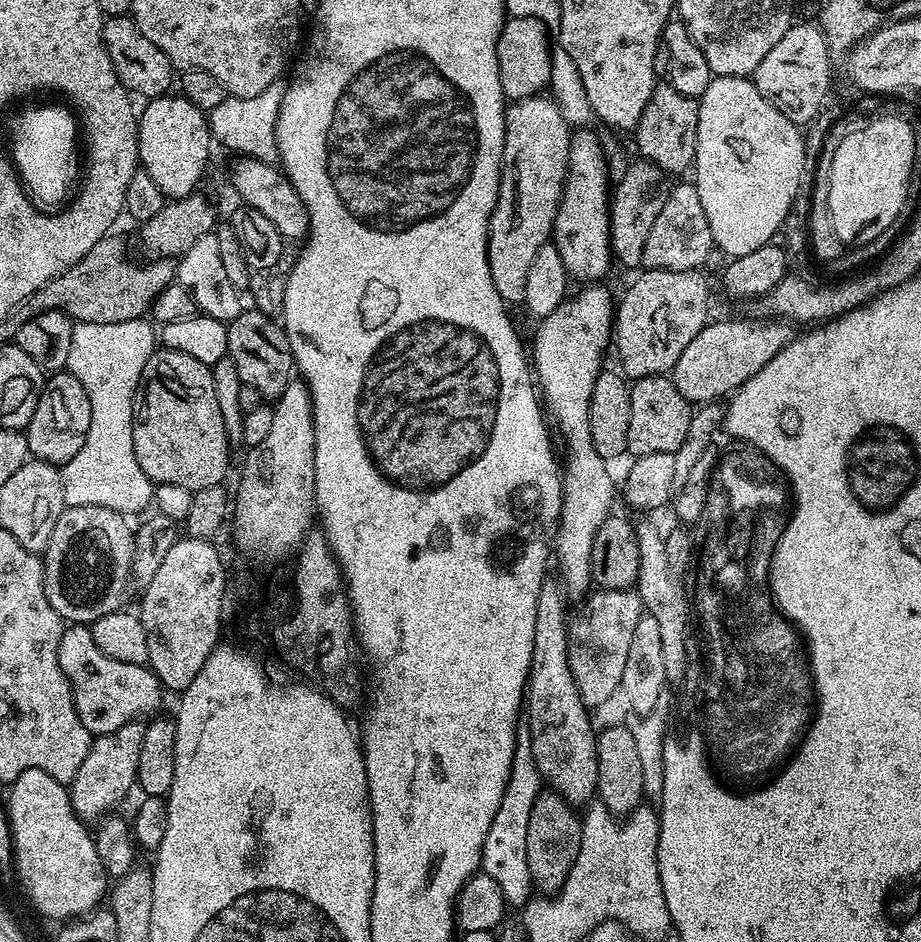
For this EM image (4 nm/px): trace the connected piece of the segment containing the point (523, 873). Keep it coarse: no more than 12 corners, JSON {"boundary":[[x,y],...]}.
{"boundary":[[527,723],[482,870],[516,910],[534,896],[526,826],[542,791]]}

